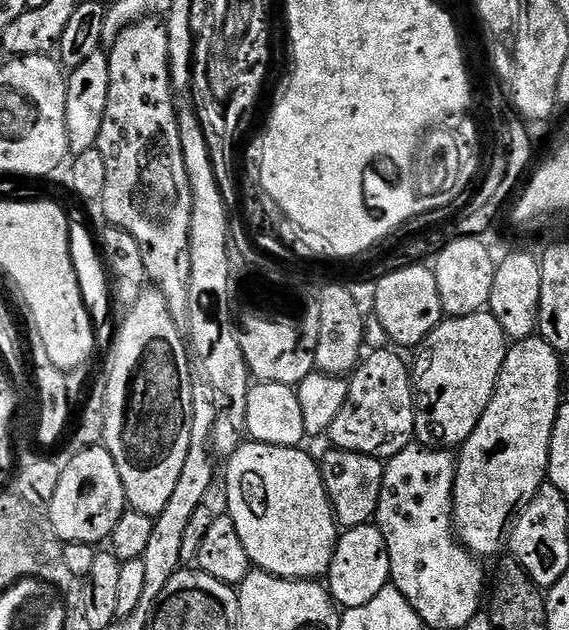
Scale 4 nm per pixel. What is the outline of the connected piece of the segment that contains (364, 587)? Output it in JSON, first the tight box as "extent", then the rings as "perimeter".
{"extent":[327,523,390,609],"perimeter":[[[376,523],[344,529],[333,550],[333,561],[327,573],[327,587],[334,601],[342,609],[363,606],[371,602],[379,590],[390,587],[390,584],[387,542]]]}

